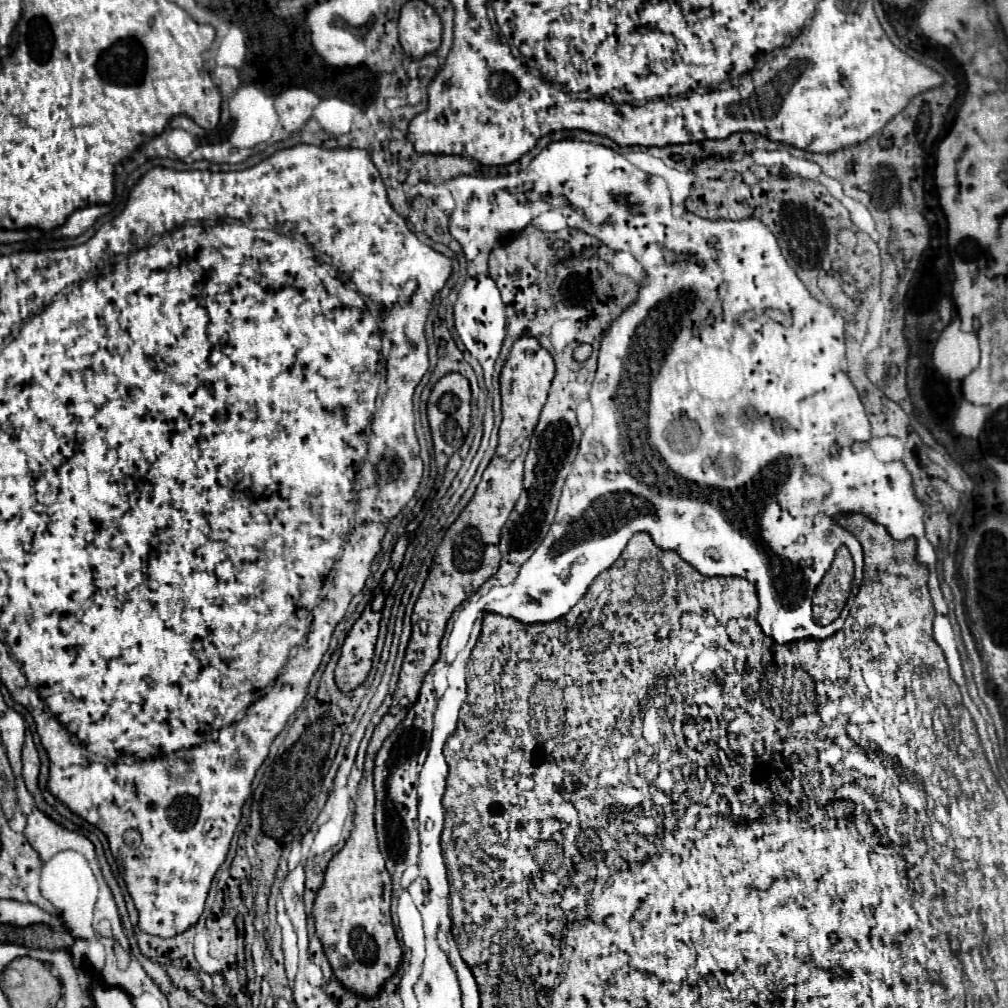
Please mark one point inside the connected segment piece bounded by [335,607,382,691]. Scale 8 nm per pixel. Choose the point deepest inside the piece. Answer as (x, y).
(354, 665)

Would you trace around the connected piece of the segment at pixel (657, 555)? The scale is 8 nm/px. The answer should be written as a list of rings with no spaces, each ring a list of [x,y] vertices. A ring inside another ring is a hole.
[[[635,533],[621,555],[625,555],[625,559],[621,559],[623,563],[641,563],[641,567],[645,567],[647,559],[661,559],[665,549],[659,549],[649,533]]]

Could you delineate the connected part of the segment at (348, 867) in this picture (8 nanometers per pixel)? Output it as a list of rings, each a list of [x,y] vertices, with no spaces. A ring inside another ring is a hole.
[[[375,727],[373,737],[367,747],[365,771],[359,783],[359,795],[355,801],[355,821],[353,831],[345,847],[329,861],[325,871],[325,881],[317,891],[313,917],[317,927],[317,937],[323,943],[325,955],[333,967],[335,977],[357,995],[373,997],[389,979],[395,975],[401,963],[401,947],[395,937],[395,927],[391,921],[391,875],[385,869],[385,859],[377,849],[375,835],[375,791],[373,791],[373,761],[381,749],[387,733],[391,729]]]

